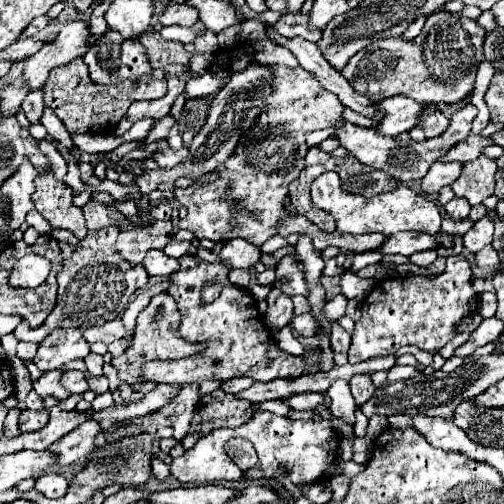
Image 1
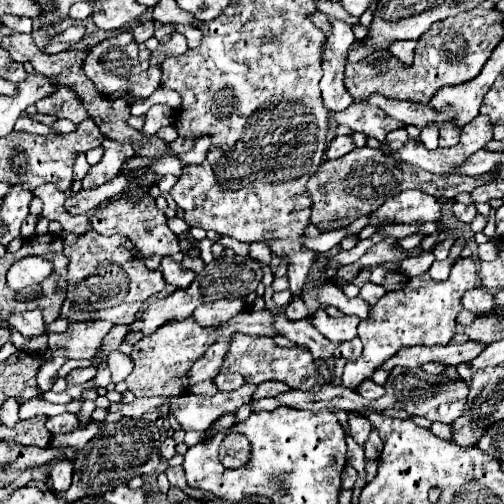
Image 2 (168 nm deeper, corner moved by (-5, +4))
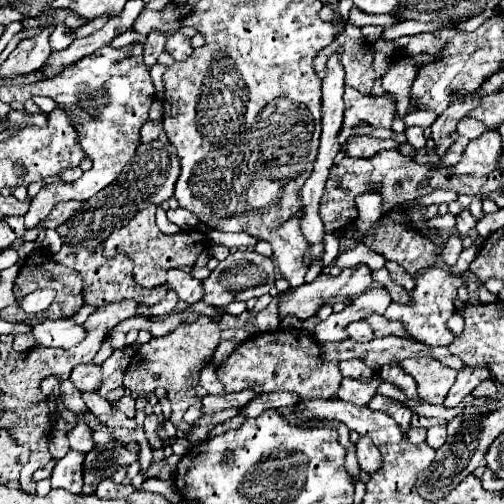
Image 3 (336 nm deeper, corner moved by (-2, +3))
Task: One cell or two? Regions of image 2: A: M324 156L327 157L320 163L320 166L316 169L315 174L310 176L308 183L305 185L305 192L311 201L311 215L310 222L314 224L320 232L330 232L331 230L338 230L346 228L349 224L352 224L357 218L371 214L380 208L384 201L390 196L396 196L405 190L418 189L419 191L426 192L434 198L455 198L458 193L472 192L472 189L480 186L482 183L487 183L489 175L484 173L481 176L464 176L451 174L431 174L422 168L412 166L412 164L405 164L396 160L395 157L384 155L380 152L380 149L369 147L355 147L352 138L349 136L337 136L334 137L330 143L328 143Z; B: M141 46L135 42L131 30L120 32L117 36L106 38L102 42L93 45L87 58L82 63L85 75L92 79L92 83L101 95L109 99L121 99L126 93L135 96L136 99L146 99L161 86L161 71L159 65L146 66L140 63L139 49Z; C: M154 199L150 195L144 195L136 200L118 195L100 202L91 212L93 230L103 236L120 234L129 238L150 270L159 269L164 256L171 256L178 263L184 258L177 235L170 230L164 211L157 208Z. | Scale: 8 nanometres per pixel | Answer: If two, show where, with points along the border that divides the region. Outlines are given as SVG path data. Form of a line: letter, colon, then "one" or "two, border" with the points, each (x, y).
A: two, border (355, 147), (342, 155), (327, 159)
B: one
C: one

